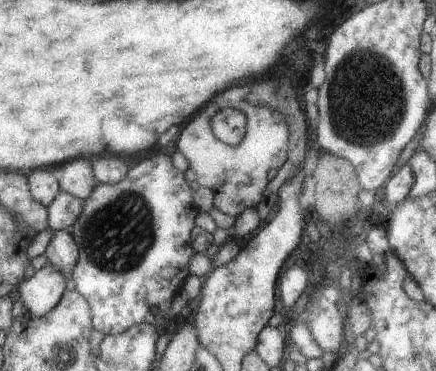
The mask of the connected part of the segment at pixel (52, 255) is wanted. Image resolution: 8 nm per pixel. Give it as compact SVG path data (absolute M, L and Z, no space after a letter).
M59 229L53 230L53 237L47 246L45 255L47 256L48 262L55 265L57 270L66 278L66 288L73 289L74 282L72 279L72 270L75 268L75 264L78 260L80 254L80 249L76 245L76 242L73 240L72 234L69 232L69 229Z

